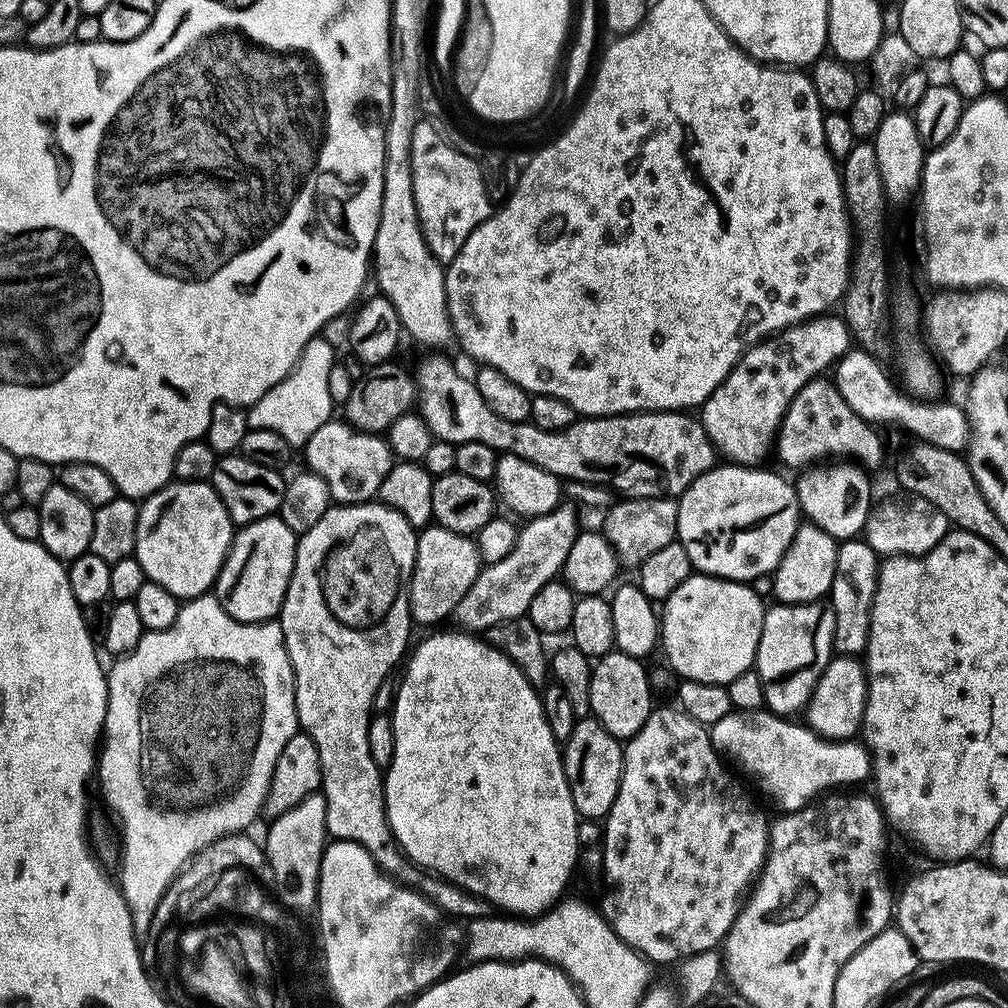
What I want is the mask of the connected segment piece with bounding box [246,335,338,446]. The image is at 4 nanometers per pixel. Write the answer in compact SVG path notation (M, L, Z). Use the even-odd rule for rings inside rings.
M323 335L315 336L300 355L300 361L292 367L292 372L278 386L266 390L258 402L254 402L247 409L249 428L274 430L286 438L286 442L293 446L303 446L318 430L318 426L328 423L334 416L334 405L330 398L330 370L338 363L338 356L332 349L332 344L324 340Z

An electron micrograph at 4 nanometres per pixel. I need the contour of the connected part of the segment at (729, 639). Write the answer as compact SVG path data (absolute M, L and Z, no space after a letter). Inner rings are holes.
M693 574L686 578L686 582L682 582L682 586L678 586L678 590L674 590L674 594L670 594L664 601L665 610L660 616L660 638L662 641L662 652L664 648L664 656L668 659L668 664L677 672L677 677L685 680L697 680L703 684L722 684L729 685L734 678L738 678L738 674L749 671L756 663L756 651L758 650L758 642L762 638L762 622L764 621L764 613L766 611L765 601L758 595L752 586L739 580L723 580L717 576L706 576L703 574Z

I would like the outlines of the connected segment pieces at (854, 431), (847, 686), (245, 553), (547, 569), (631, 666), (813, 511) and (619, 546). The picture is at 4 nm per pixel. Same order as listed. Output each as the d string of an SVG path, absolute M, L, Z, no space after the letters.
M815 378L806 382L802 390L792 400L788 412L784 415L784 423L778 433L778 452L790 467L801 469L811 463L812 458L826 452L849 452L857 456L865 469L873 470L880 464L880 440L873 425L850 410L846 398L837 390L831 379Z
M836 656L828 661L812 690L812 695L808 698L807 727L828 742L853 739L861 731L864 722L864 703L867 697L868 678L863 663L851 656Z
M279 515L245 524L233 535L228 556L214 585L214 595L230 618L247 624L262 624L279 617L286 586L290 586L290 574L294 570L297 539L297 533L292 532Z
M561 502L548 514L531 517L532 540L517 539L514 550L510 550L502 562L481 567L474 585L453 612L459 629L470 634L482 634L502 621L523 617L538 590L561 575L570 546L574 546L582 531L579 514L571 508L571 503L567 503Z
M613 650L599 657L593 663L590 678L591 715L617 740L626 742L642 726L646 726L646 718L650 718L654 707L652 701L652 684L648 681L648 672L635 656Z
M809 467L807 470L801 471L800 477L794 480L796 489L796 497L800 500L801 513L811 523L816 524L819 528L826 530L828 534L834 537L837 542L843 542L859 537L864 530L864 524L867 522L868 512L874 505L872 499L872 488L868 485L869 473L863 467L856 468L814 468Z
M667 496L620 499L603 513L602 535L608 540L617 561L623 567L625 564L626 567L636 570L642 562L646 562L646 558L650 558L650 554L654 554L654 550L662 550L662 546L677 539L678 503Z

